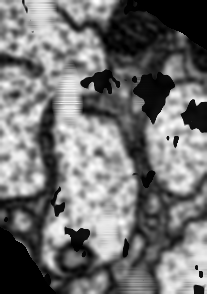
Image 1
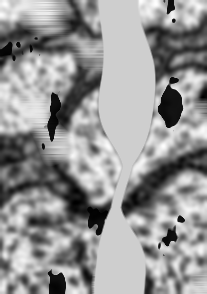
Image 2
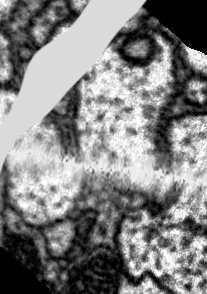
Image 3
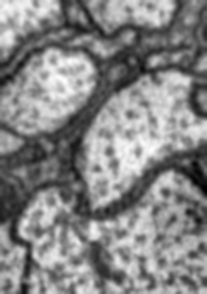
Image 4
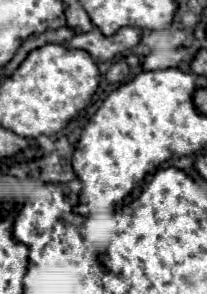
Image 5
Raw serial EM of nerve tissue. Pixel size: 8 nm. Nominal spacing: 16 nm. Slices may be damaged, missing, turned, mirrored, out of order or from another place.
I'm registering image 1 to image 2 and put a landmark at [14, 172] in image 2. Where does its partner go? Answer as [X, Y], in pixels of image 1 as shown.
[126, 80]

